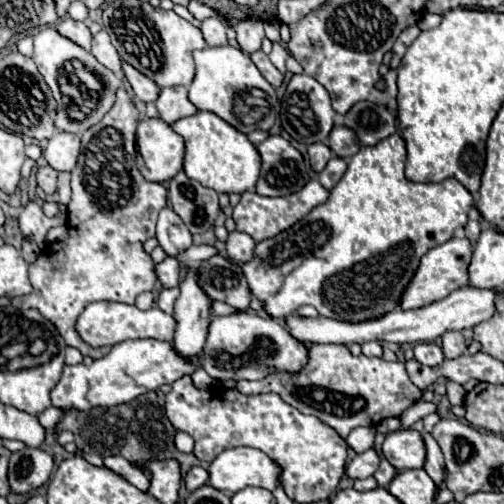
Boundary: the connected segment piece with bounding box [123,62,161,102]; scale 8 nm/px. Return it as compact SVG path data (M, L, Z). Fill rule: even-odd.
M123 62L123 72L125 72L129 84L133 86L137 98L141 98L143 102L155 102L157 100L161 88L151 78L147 78L145 74L141 74L139 70L135 70L133 66L129 66L125 62Z

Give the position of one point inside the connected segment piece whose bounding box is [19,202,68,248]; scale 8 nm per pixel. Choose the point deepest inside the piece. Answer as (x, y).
(33, 222)

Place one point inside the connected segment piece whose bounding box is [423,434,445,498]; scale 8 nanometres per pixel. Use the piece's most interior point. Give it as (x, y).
(435, 468)

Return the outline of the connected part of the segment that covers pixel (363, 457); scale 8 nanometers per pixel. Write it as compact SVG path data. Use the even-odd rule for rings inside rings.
M369 448L361 454L357 454L349 466L347 466L347 474L355 480L355 478L369 478L375 474L375 470L379 468L379 454L375 452L375 448Z

